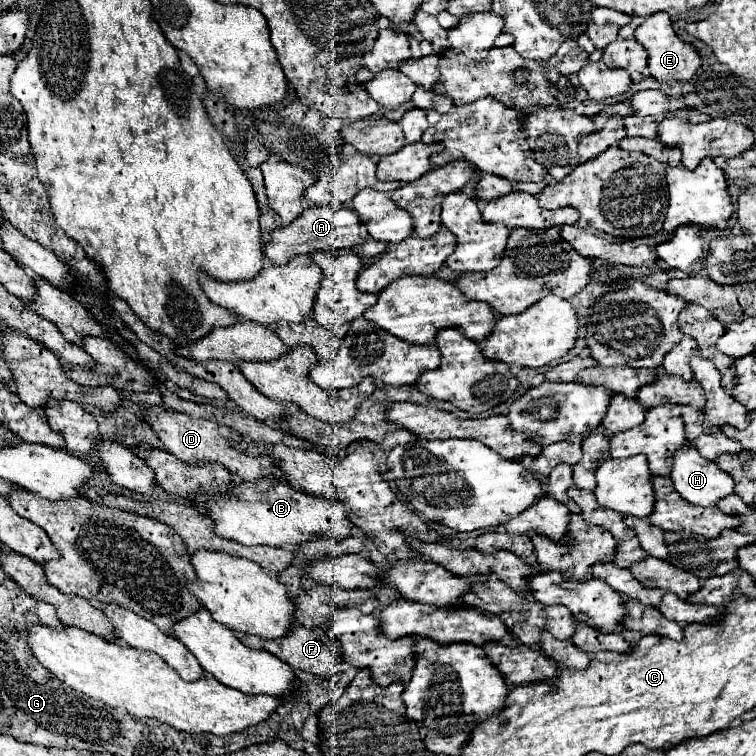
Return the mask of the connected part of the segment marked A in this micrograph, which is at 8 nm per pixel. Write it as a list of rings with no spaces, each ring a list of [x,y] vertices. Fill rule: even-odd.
[[[331,205],[321,207],[309,207],[299,217],[291,221],[287,227],[279,227],[271,231],[267,243],[265,243],[265,257],[275,265],[285,265],[295,255],[307,255],[313,251],[337,251],[337,249],[351,249],[357,243],[365,243],[369,237],[365,225],[361,225],[361,219],[353,209],[341,207],[333,209]]]

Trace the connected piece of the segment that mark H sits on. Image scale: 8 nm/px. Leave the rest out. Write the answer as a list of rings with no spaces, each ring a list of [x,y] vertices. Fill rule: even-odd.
[[[691,443],[673,453],[671,481],[685,501],[703,507],[713,507],[721,497],[733,493],[731,475],[721,471],[715,461],[701,457]]]

